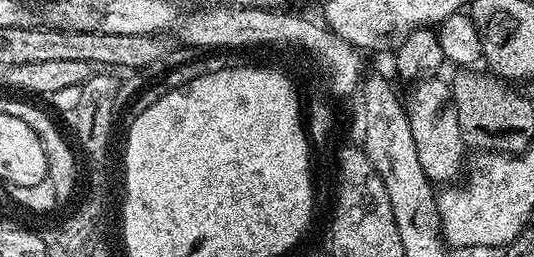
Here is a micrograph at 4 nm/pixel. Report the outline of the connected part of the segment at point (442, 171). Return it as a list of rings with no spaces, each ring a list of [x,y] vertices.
[[[421,77],[409,86],[412,88],[408,91],[408,101],[406,97],[406,110],[410,134],[414,137],[414,149],[418,149],[418,161],[422,161],[426,177],[434,185],[452,185],[461,178],[465,170],[466,144],[462,129],[458,129],[458,109],[454,105],[452,84],[447,78],[436,78]]]

